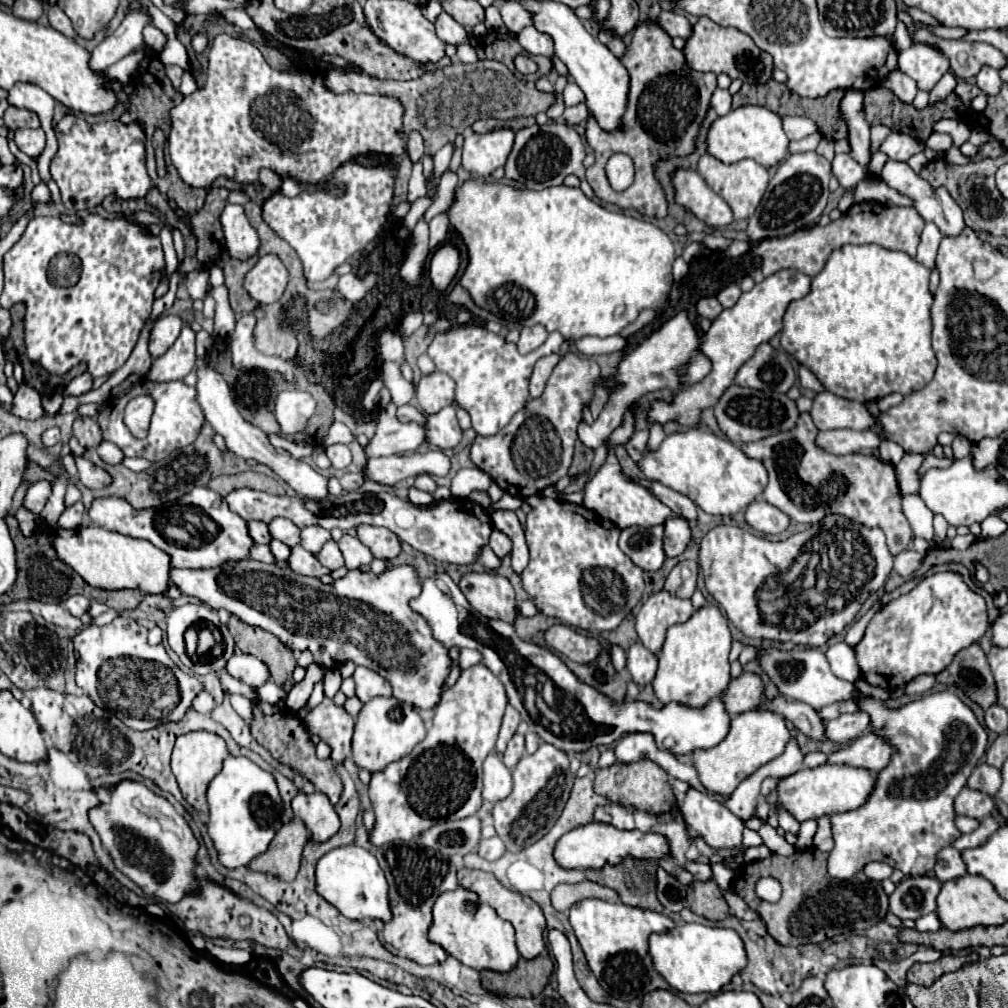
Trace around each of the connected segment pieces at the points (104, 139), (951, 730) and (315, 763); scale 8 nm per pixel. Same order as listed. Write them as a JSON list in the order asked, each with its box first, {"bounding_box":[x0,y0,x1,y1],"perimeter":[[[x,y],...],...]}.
[{"bounding_box":[51,114,153,212],"perimeter":[[[67,114],[55,126],[55,134],[59,148],[51,160],[51,176],[61,188],[65,208],[85,212],[99,206],[109,194],[117,194],[121,200],[131,200],[145,198],[153,188],[145,168],[145,130],[141,122],[123,124],[121,120],[107,120],[89,124],[75,114]]]},{"bounding_box":[827,692,987,880],"perimeter":[[[951,692],[917,696],[913,698],[913,702],[909,702],[899,710],[889,710],[879,700],[863,698],[861,710],[865,710],[871,716],[873,730],[877,734],[887,736],[889,742],[897,748],[893,762],[889,762],[889,766],[879,772],[879,774],[893,774],[893,780],[881,782],[873,792],[873,798],[869,798],[869,802],[861,806],[861,810],[851,810],[845,814],[831,816],[835,848],[829,852],[827,872],[833,878],[847,880],[853,874],[861,872],[865,864],[877,860],[877,862],[887,862],[891,868],[899,868],[905,876],[925,876],[933,872],[939,850],[951,846],[961,836],[959,828],[955,826],[953,800],[967,784],[967,778],[975,768],[975,764],[979,762],[979,758],[985,754],[987,732],[975,718],[973,710],[965,706]]]},{"bounding_box":[251,702,343,806],"perimeter":[[[257,702],[253,708],[253,714],[255,714],[255,718],[251,722],[251,730],[253,730],[253,736],[257,738],[257,742],[261,746],[265,746],[273,758],[291,766],[293,770],[301,772],[303,776],[307,776],[315,784],[317,790],[321,790],[323,794],[329,796],[331,804],[335,806],[339,802],[339,796],[343,790],[341,778],[335,774],[331,760],[319,760],[315,756],[315,746],[311,744],[309,732],[305,730],[301,718],[297,718],[297,714],[293,716],[285,706],[271,706],[267,702]]]}]

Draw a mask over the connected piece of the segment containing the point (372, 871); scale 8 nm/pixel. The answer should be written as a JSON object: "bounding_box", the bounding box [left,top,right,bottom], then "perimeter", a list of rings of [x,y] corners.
{"bounding_box":[317,844,391,922],"perimeter":[[[355,844],[335,848],[327,852],[317,862],[317,894],[323,896],[329,904],[333,904],[343,916],[349,920],[363,920],[363,918],[379,918],[383,922],[389,922],[391,910],[389,910],[389,896],[387,896],[387,880],[385,874],[377,862],[377,858]]]}

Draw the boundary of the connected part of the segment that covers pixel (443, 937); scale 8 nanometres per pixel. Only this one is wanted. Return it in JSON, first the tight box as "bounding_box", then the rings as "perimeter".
{"bounding_box":[429,888,519,972],"perimeter":[[[465,888],[443,892],[435,900],[429,940],[439,944],[447,954],[457,958],[465,966],[471,966],[475,970],[509,972],[519,960],[513,926],[507,920],[503,920],[489,904],[481,902],[475,892],[469,892]]]}

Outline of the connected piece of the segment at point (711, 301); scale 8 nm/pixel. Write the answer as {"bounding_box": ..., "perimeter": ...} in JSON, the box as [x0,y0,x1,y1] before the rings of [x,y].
{"bounding_box":[697,298,723,320],"perimeter":[[[701,298],[697,302],[697,312],[707,320],[715,320],[723,312],[723,306],[717,302],[717,298]]]}

